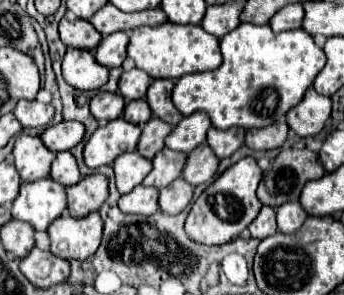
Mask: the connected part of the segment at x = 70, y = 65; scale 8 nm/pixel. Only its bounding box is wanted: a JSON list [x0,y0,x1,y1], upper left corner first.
[62,48,108,90]

